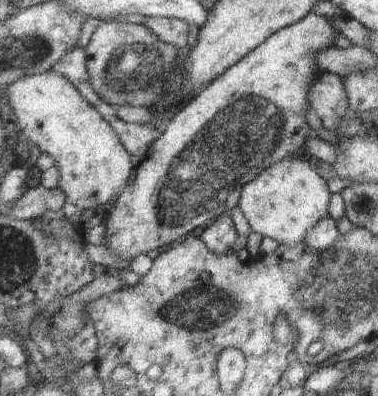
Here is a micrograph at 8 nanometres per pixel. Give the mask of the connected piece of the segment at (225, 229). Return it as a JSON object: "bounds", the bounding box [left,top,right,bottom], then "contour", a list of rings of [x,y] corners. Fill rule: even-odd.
{"bounds":[201,213,239,254],"contour":[[[230,213],[221,214],[201,235],[209,250],[217,254],[229,254],[239,238]]]}

